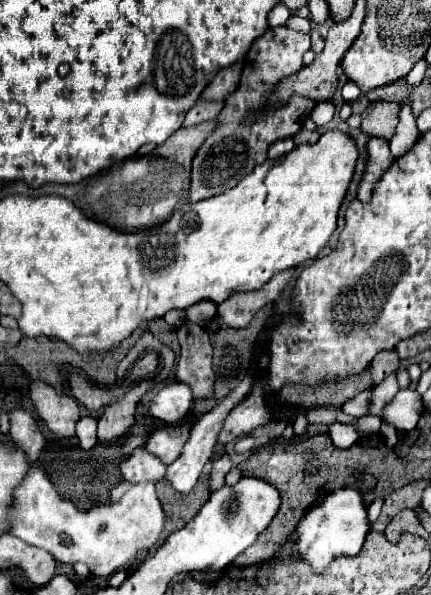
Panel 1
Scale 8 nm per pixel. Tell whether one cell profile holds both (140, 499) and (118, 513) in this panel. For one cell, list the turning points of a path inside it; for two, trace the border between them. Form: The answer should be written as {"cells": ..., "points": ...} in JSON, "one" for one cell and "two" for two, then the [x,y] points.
{"cells":"one","points":[[137,497]]}

